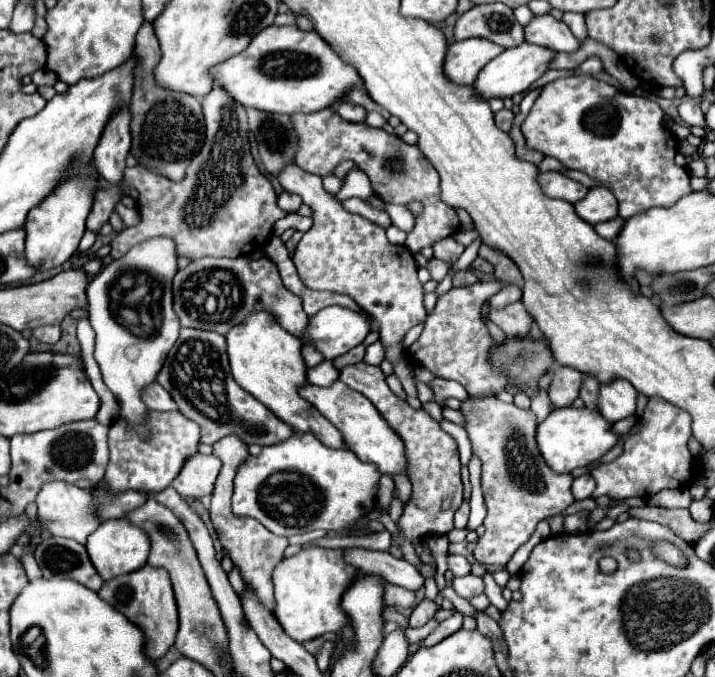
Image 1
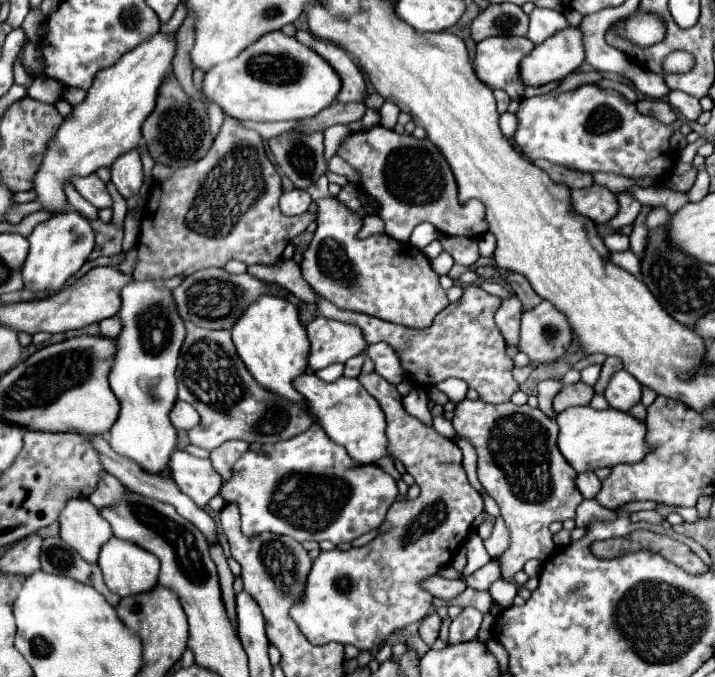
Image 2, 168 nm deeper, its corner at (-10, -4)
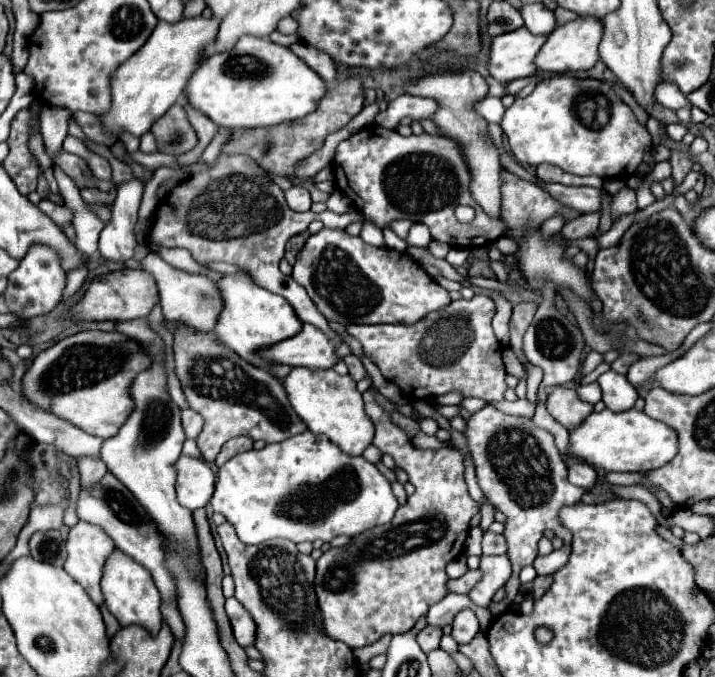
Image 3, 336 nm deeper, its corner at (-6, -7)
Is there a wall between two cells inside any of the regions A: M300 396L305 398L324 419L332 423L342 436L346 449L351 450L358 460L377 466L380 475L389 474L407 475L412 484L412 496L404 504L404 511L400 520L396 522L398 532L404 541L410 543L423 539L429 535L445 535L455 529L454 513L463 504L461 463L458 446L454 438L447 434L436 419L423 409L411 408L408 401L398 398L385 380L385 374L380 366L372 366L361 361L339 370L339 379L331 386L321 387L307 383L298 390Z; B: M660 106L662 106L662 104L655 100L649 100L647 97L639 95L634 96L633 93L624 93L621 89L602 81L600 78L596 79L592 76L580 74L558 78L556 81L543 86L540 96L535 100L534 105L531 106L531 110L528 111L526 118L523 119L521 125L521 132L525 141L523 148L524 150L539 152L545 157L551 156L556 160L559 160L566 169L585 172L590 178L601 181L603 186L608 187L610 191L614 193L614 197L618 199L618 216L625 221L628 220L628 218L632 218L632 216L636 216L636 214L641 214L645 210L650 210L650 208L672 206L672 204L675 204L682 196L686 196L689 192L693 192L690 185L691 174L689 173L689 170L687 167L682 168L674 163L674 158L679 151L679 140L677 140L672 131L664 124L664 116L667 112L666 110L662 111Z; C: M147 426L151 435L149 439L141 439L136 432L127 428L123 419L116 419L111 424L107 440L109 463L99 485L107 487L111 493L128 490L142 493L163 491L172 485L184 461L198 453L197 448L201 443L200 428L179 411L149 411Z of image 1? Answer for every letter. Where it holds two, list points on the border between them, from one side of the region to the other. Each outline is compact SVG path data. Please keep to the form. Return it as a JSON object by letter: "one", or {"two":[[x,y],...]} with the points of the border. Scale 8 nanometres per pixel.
{"A":{"two":[[339,380],[359,391],[376,408],[381,417],[399,437],[403,443],[407,474]]},"B":"one","C":"one"}

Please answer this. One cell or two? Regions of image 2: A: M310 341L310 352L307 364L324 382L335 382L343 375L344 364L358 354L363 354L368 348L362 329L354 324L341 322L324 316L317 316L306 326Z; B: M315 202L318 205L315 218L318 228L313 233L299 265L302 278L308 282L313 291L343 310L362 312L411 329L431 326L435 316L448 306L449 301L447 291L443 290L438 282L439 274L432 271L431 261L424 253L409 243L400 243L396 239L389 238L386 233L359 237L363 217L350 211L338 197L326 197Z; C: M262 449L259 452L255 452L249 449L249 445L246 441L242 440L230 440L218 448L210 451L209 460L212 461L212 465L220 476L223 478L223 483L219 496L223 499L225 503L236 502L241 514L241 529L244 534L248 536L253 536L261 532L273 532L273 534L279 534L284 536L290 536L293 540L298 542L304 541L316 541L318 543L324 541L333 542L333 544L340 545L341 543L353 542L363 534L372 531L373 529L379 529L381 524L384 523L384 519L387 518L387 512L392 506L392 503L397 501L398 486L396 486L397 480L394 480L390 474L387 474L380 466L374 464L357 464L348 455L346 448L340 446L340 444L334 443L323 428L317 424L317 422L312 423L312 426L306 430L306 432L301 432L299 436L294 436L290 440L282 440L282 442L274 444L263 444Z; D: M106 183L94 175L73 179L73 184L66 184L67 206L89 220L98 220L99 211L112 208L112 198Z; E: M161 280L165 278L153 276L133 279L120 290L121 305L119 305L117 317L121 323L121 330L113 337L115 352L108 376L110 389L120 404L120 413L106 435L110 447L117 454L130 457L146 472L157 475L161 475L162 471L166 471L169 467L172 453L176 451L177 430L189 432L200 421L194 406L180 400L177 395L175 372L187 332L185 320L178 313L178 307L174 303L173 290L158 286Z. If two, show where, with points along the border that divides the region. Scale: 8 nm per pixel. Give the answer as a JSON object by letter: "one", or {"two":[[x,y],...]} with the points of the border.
{"A":{"two":[[343,364],[334,362],[314,372]]},"B":"one","C":{"two":[[248,448],[233,464],[231,476],[223,481]]},"D":{"two":[[73,184],[73,187],[98,209]]},"E":{"two":[[179,399],[170,408],[168,414],[170,422],[177,429]]}}

